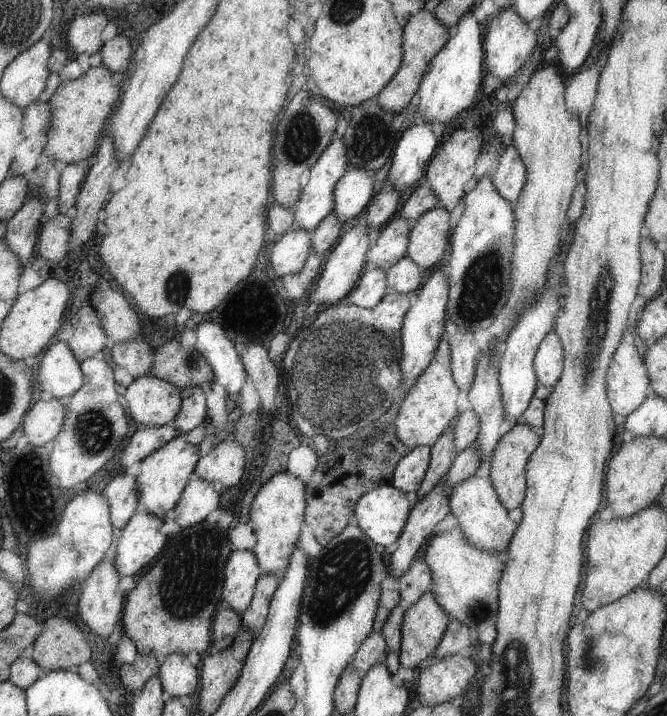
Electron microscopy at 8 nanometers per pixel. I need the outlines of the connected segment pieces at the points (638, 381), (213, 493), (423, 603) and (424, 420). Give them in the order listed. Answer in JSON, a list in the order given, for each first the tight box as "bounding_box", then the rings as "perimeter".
[{"bounding_box":[608,340,649,417],"perimeter":[[[625,340],[608,371],[608,396],[616,414],[627,417],[644,404],[649,374],[636,346]]]},{"bounding_box":[173,479,220,529],"perimeter":[[[204,479],[191,480],[173,508],[175,521],[184,529],[192,527],[192,524],[203,522],[204,518],[210,512],[214,513],[218,506],[220,506],[220,492],[211,482]]]},{"bounding_box":[400,592,448,671],"perimeter":[[[432,592],[424,593],[407,609],[402,628],[400,666],[410,671],[428,658],[443,640],[448,628],[446,610]]]},{"bounding_box":[392,341,460,449],"perimeter":[[[440,341],[431,366],[419,376],[419,380],[400,402],[398,415],[392,422],[398,437],[407,447],[415,449],[421,446],[431,447],[438,442],[440,435],[447,430],[459,414],[456,407],[456,398],[460,388],[454,384],[450,372],[451,348],[448,341]]]}]

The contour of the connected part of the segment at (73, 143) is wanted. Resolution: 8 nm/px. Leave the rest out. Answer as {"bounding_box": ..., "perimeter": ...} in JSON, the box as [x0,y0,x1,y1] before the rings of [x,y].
{"bounding_box":[43,67,120,164],"perimeter":[[[92,67],[73,81],[62,81],[49,99],[51,127],[43,154],[66,164],[86,162],[102,142],[102,130],[120,98],[120,88],[114,84],[111,69]]]}

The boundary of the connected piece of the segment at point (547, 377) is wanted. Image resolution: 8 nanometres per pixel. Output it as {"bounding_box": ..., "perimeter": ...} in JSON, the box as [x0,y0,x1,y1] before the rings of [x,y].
{"bounding_box":[534,330,565,390],"perimeter":[[[554,330],[540,343],[534,361],[538,383],[552,390],[563,374],[565,363],[563,343]]]}

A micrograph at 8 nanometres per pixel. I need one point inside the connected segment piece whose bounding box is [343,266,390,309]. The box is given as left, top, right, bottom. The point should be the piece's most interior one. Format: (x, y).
(372, 287)

